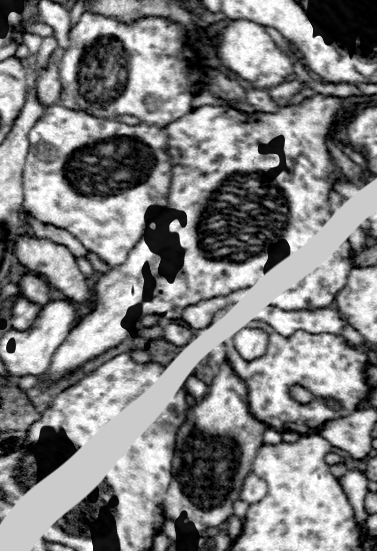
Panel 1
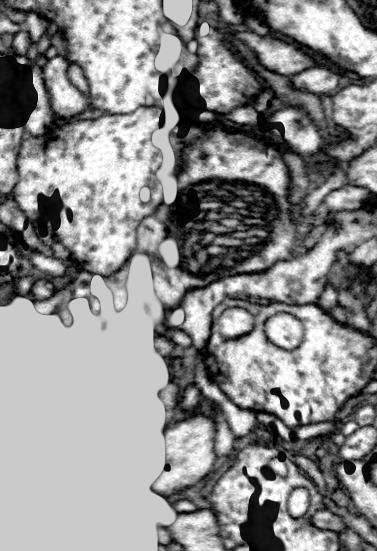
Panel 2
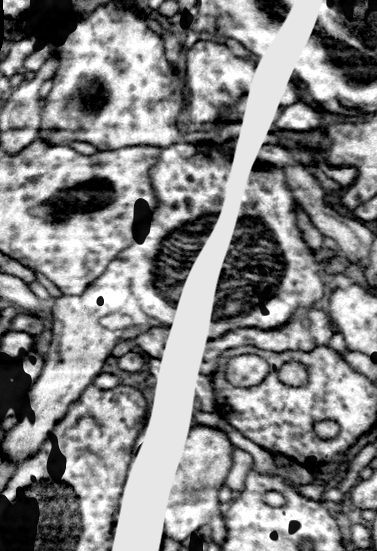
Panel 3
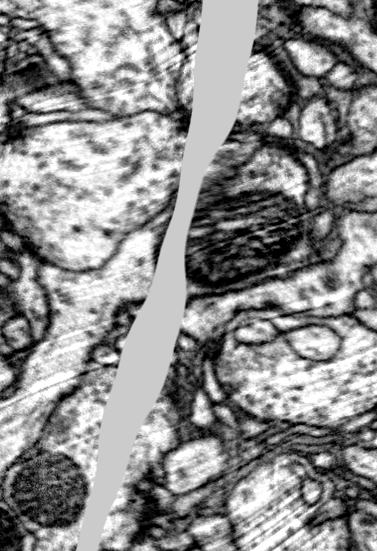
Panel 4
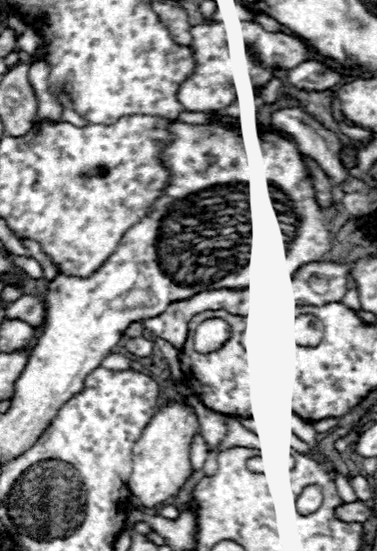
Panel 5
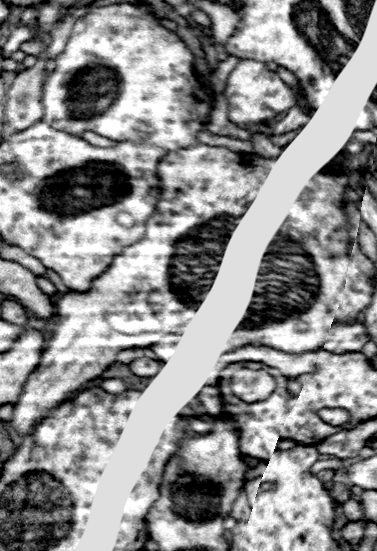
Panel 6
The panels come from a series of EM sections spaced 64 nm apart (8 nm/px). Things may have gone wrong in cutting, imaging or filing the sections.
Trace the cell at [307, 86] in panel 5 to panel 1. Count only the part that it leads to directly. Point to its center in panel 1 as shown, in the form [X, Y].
[281, 94]

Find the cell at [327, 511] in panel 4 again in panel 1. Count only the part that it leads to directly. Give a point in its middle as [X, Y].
[376, 524]

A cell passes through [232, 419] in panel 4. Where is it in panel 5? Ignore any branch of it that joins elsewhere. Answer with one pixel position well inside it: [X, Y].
[199, 453]

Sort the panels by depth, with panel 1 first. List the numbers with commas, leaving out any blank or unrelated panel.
1, 6, 3, 5, 2, 4

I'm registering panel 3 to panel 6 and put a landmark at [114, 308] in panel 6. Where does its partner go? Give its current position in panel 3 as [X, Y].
[107, 308]

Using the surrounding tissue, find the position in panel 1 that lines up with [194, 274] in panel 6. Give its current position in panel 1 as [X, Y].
[215, 232]

